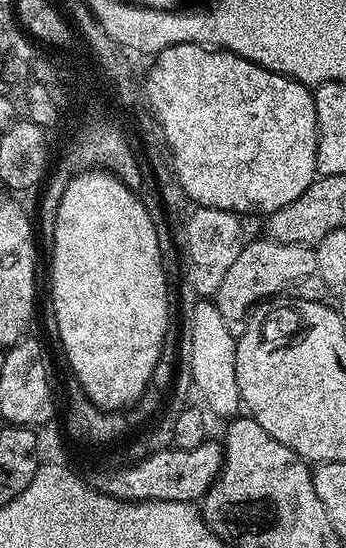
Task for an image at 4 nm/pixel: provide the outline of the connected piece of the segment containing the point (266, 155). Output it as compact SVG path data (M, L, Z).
M176 44L167 50L158 52L149 68L149 77L143 80L143 96L152 109L159 125L163 126L169 154L172 156L172 169L176 173L178 183L186 197L193 199L194 205L202 208L218 208L244 214L244 212L262 212L268 214L275 210L283 210L283 206L291 206L307 186L318 179L317 171L317 119L315 118L315 102L310 85L301 84L289 76L281 76L278 72L267 70L247 58L237 56L234 52L226 52L210 48L203 44Z

